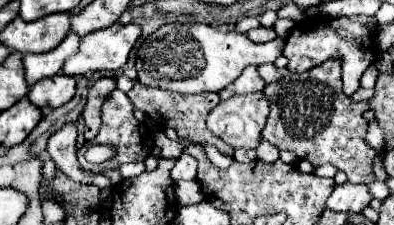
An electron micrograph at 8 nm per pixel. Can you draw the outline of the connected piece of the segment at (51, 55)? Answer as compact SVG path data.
M69 31L69 35L57 45L53 51L41 53L41 55L23 55L23 67L25 67L25 79L31 85L45 77L53 77L59 73L63 63L77 51L79 47L79 35Z

